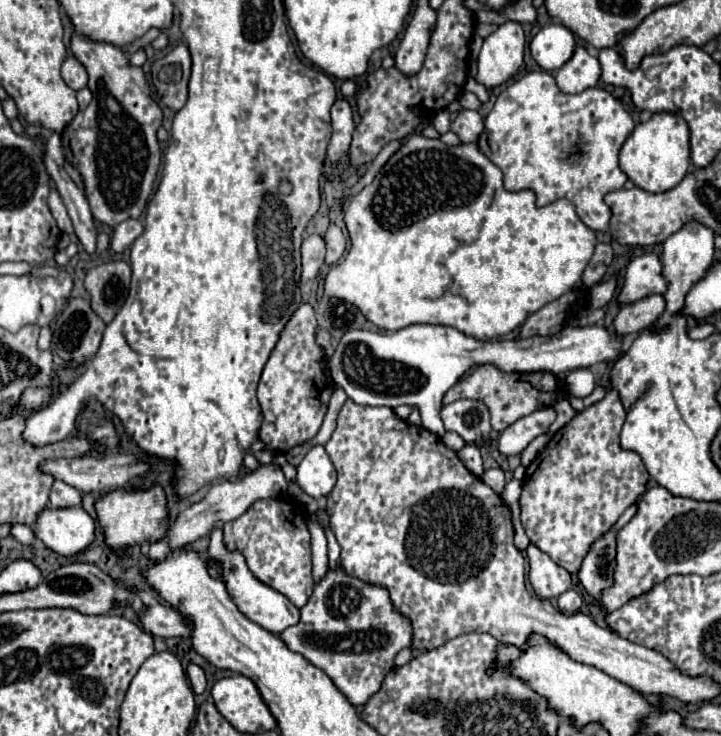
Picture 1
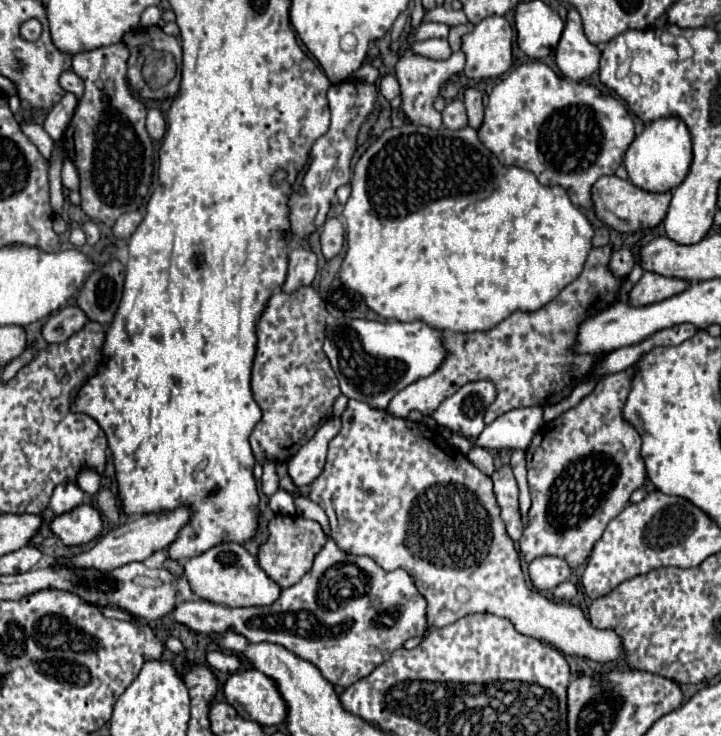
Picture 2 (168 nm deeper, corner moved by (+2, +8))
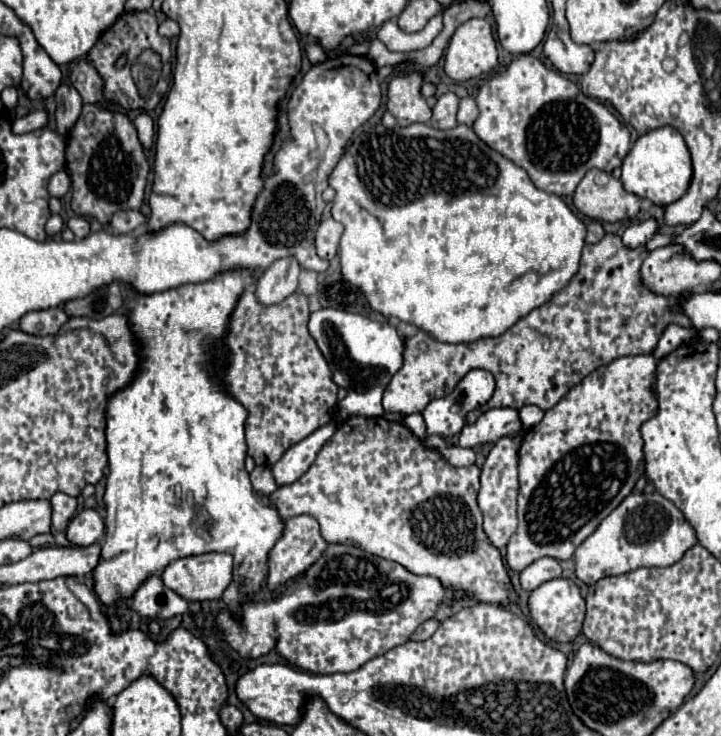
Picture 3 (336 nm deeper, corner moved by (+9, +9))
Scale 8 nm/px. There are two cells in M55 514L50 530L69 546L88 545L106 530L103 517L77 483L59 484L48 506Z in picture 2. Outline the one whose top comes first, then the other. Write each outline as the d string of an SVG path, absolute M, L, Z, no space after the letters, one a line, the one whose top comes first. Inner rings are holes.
M77 483L59 484L53 490L48 508L56 516L65 515L65 512L72 512L72 510L80 507L81 504L87 501L87 495L79 488Z
M87 501L72 512L55 515L50 522L50 530L62 541L62 544L76 547L88 545L92 540L98 539L106 528L100 511Z

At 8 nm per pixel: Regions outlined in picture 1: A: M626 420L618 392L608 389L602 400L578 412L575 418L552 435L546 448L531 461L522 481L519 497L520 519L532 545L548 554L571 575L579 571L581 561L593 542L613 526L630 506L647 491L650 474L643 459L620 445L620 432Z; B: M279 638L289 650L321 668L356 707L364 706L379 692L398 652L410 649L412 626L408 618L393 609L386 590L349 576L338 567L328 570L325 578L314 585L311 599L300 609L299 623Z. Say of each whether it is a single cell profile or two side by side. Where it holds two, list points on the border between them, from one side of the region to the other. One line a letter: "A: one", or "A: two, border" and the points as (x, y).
A: one
B: one

